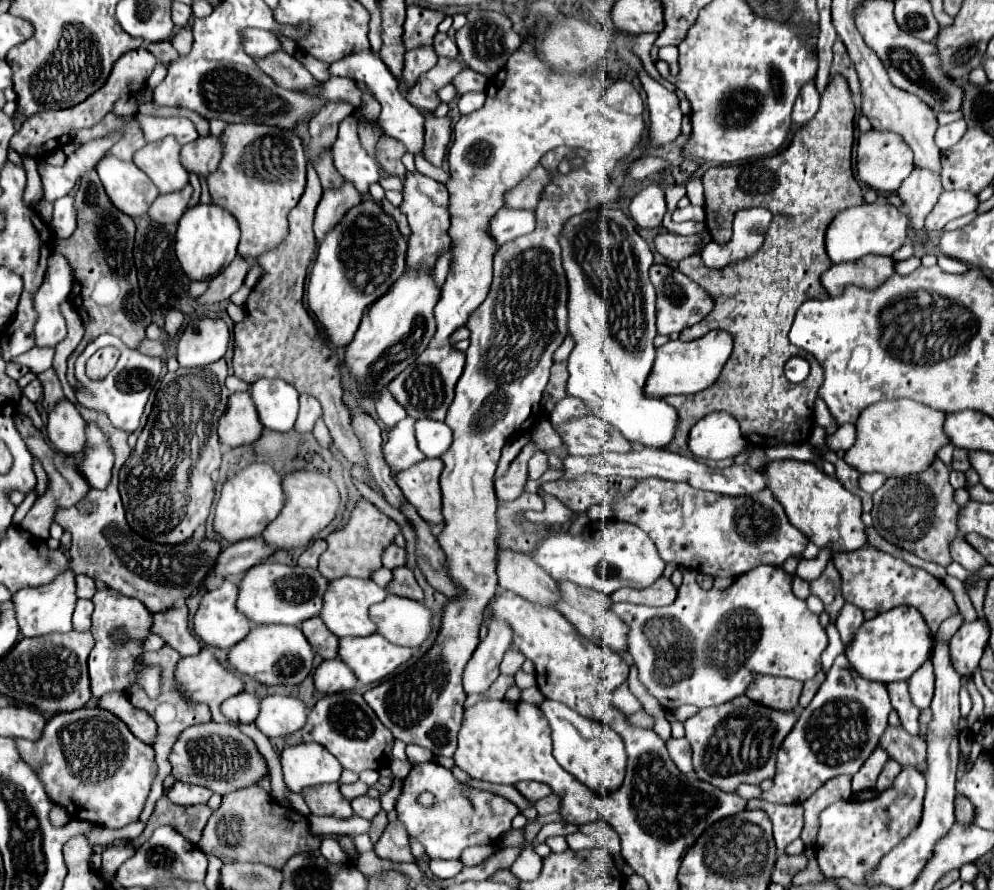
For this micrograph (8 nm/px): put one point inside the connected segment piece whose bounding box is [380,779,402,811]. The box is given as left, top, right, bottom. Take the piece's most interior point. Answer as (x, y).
(389, 798)

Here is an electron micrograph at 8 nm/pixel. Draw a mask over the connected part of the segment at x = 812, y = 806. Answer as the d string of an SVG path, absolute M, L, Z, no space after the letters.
M838 775L822 785L810 799L806 799L804 807L804 831L802 831L802 841L806 847L814 845L816 833L818 833L818 815L832 803L836 801L848 801L852 795L850 789L850 775Z

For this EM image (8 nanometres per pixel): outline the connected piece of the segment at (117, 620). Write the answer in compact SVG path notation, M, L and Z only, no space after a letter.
M98 589L92 597L92 603L92 635L96 639L96 645L88 659L92 695L100 699L106 693L124 693L132 685L138 685L148 693L148 697L156 699L162 691L162 669L158 665L148 665L142 661L144 641L148 639L148 635L152 635L154 615L142 601L130 599L114 589Z

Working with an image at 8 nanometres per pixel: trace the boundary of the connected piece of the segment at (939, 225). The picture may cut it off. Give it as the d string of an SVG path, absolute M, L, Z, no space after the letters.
M944 191L938 199L938 203L934 205L934 209L930 211L930 215L926 217L926 229L944 229L944 225L960 215L972 213L978 207L978 197L970 195L968 191Z

